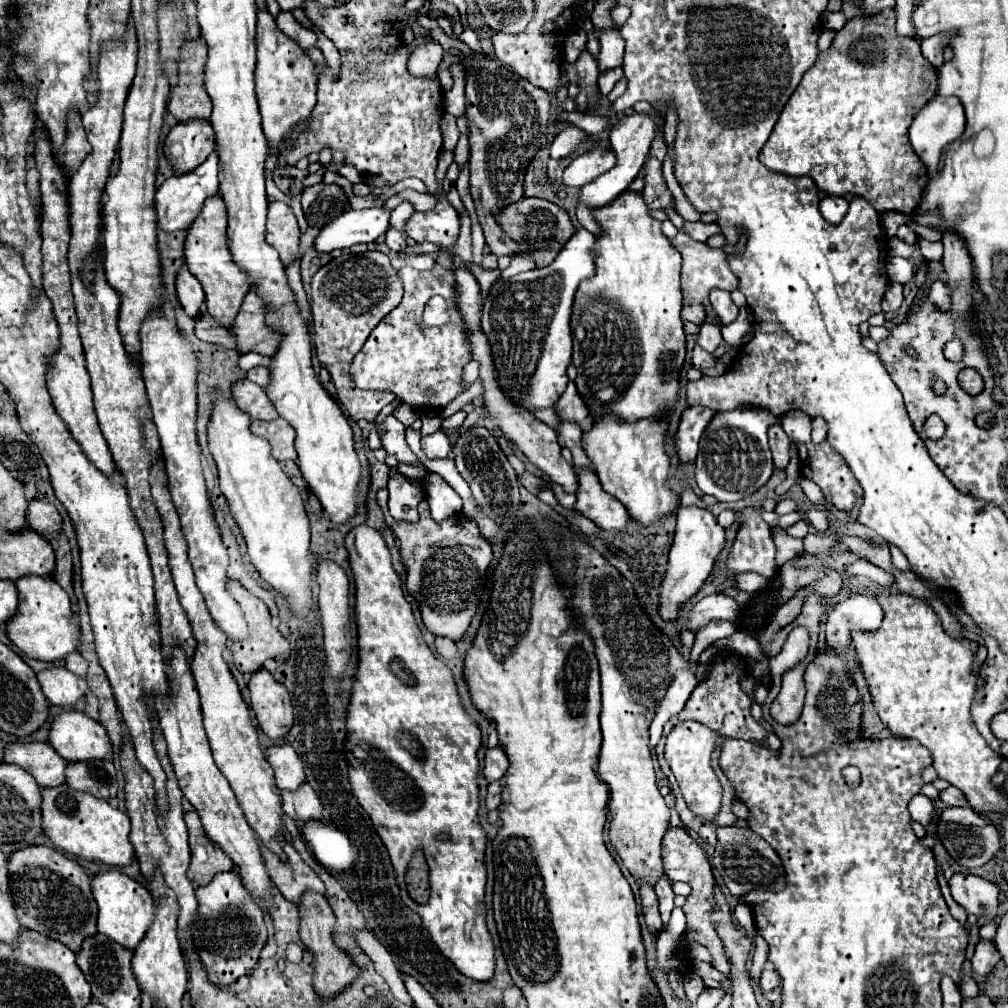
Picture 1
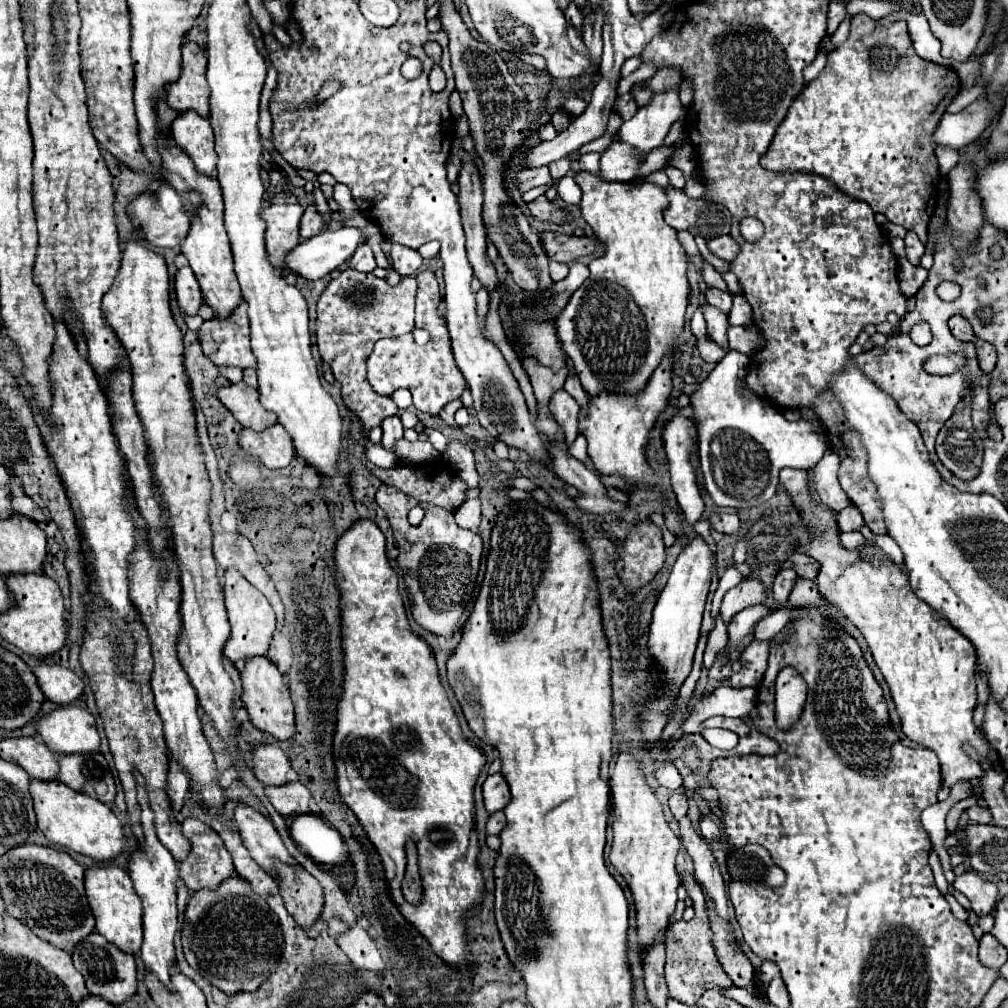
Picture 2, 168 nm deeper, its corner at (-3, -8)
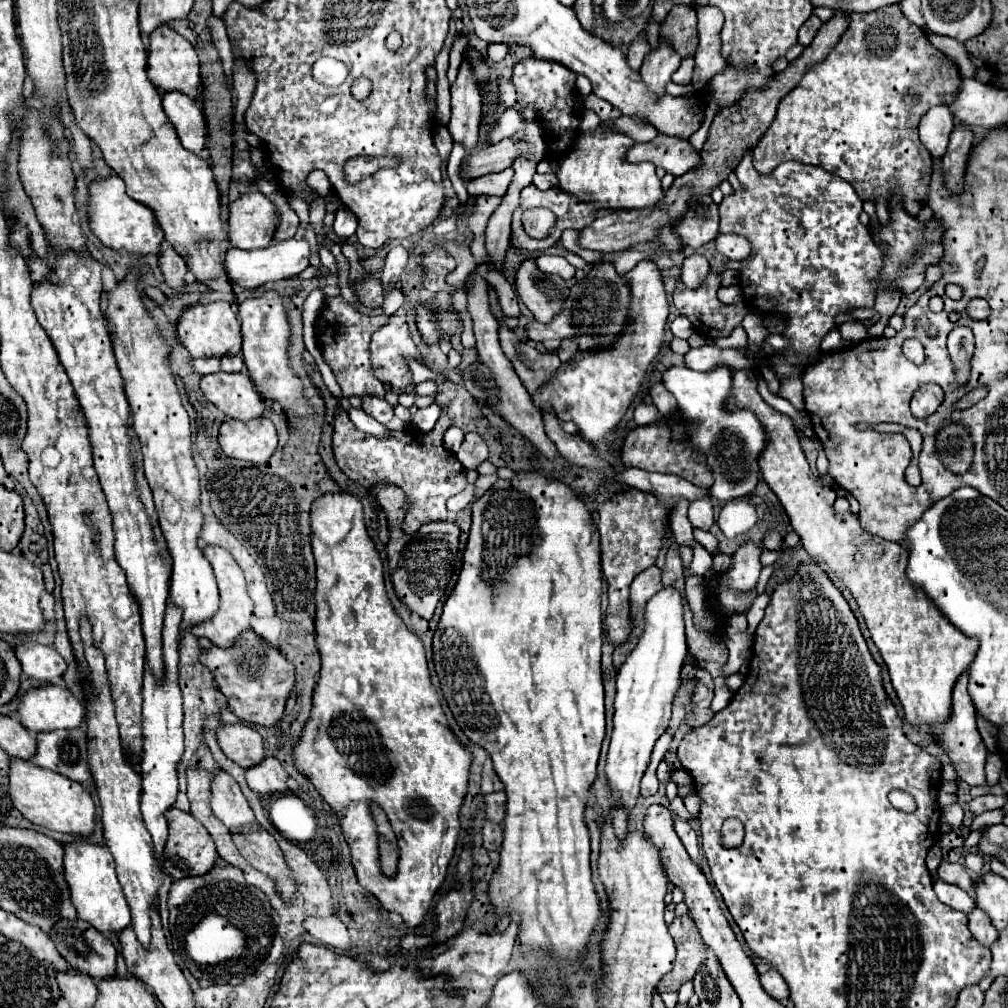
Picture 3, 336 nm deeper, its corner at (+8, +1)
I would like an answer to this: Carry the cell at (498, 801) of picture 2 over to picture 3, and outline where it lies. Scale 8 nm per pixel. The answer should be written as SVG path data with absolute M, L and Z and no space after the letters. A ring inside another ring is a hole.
M489 792L489 794L483 794L485 798L485 806L487 806L487 820L493 820L493 822L503 822L505 818L505 792Z

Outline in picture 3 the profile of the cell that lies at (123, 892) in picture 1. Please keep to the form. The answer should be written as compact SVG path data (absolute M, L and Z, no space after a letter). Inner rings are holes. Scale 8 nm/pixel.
M67 844L65 846L65 878L71 888L71 902L77 908L77 916L85 922L89 922L93 928L97 928L101 934L119 934L131 924L131 914L127 900L123 896L121 884L115 874L115 860L107 846L97 844Z

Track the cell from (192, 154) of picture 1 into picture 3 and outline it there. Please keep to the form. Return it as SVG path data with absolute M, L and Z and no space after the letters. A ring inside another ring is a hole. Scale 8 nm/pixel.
M169 92L163 96L163 110L173 122L183 148L199 154L207 142L207 124L197 102L181 96L179 92Z

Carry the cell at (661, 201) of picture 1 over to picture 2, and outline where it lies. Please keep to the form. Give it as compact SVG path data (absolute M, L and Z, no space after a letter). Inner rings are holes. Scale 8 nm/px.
M668 187L666 193L670 207L664 211L664 219L676 231L688 231L706 241L730 233L730 213L724 205L706 199L692 199L674 187Z

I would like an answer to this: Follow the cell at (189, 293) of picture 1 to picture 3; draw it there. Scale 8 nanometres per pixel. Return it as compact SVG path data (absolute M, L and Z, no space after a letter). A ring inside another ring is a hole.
M169 248L169 250L161 252L161 256L159 256L159 268L163 272L165 284L171 290L181 292L183 286L185 286L185 274L187 274L187 266L185 266L183 258L173 248Z

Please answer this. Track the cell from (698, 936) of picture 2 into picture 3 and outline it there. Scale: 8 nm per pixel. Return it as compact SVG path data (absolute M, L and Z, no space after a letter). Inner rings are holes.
M689 914L677 916L671 922L669 932L675 936L673 940L677 946L677 958L673 970L657 984L659 992L677 992L683 982L693 980L707 954L707 948Z

